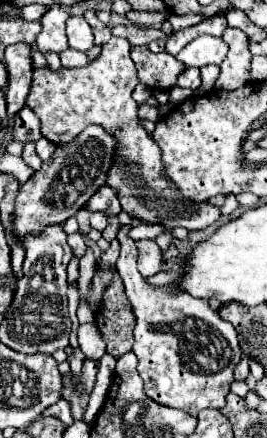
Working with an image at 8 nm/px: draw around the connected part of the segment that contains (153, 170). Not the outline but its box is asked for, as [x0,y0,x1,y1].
[25,37,219,231]

